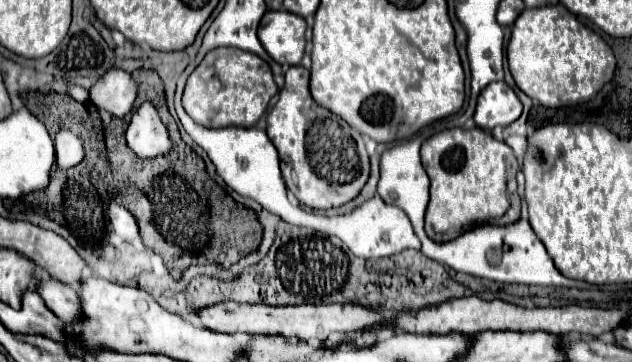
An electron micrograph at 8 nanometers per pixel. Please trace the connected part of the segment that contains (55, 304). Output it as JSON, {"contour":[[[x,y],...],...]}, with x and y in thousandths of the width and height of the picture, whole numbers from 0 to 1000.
{"contour":[[[63,765],[63,793],[57,793],[57,804],[95,887],[114,892],[127,881],[127,826],[111,787],[82,765]]]}

